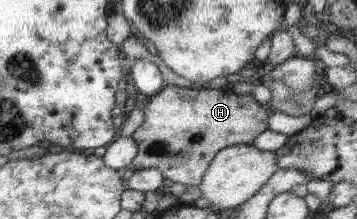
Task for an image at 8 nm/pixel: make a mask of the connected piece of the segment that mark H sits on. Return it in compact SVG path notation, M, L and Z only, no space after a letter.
M165 84L142 108L144 120L131 134L138 151L130 167L160 170L172 183L198 186L215 154L228 146L250 145L268 128L266 120L272 111L270 104L258 105L251 93Z

